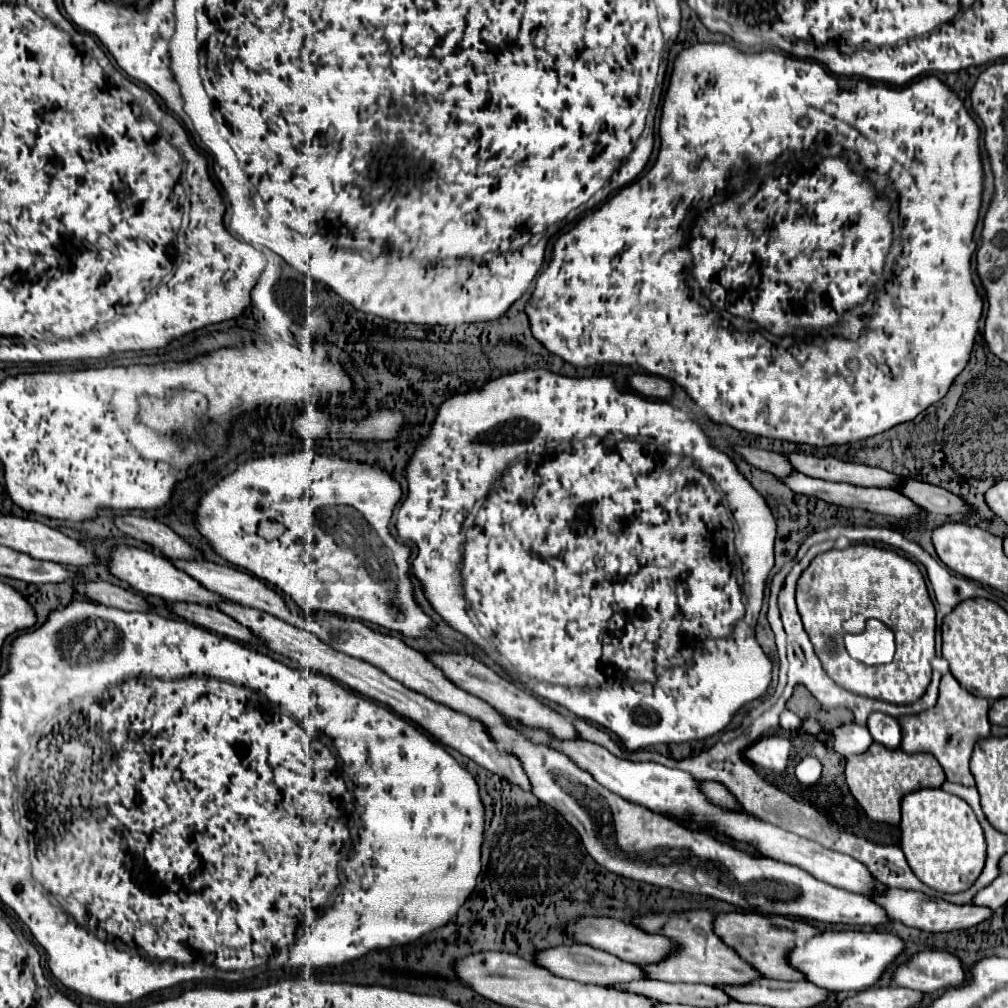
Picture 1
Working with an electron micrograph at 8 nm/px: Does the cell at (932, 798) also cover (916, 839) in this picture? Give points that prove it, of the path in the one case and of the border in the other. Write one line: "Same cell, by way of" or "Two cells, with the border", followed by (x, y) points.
Same cell, by way of (927, 819), (924, 835)

